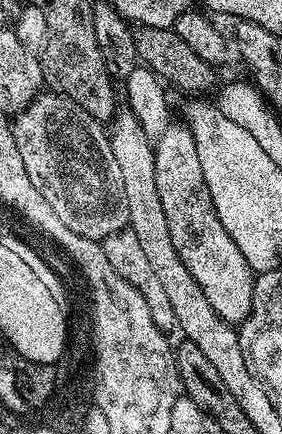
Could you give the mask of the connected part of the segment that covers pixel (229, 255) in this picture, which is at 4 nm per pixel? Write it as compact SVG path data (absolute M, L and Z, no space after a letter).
M181 121L170 122L155 141L154 155L155 185L158 186L175 251L179 253L183 265L187 265L191 277L199 281L199 289L203 289L211 309L215 309L223 321L240 325L252 311L255 272L251 265L247 265L247 257L239 251L238 245L215 213L189 127Z

